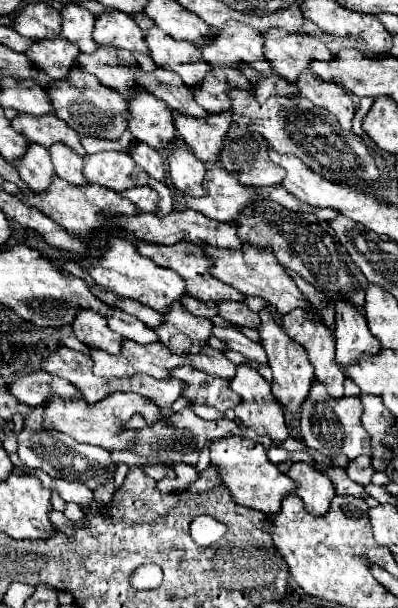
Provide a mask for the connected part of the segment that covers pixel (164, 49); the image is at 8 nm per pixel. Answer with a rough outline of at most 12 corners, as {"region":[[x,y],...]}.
{"region":[[159,27],[145,35],[157,67],[199,85],[211,67],[189,41]]}

